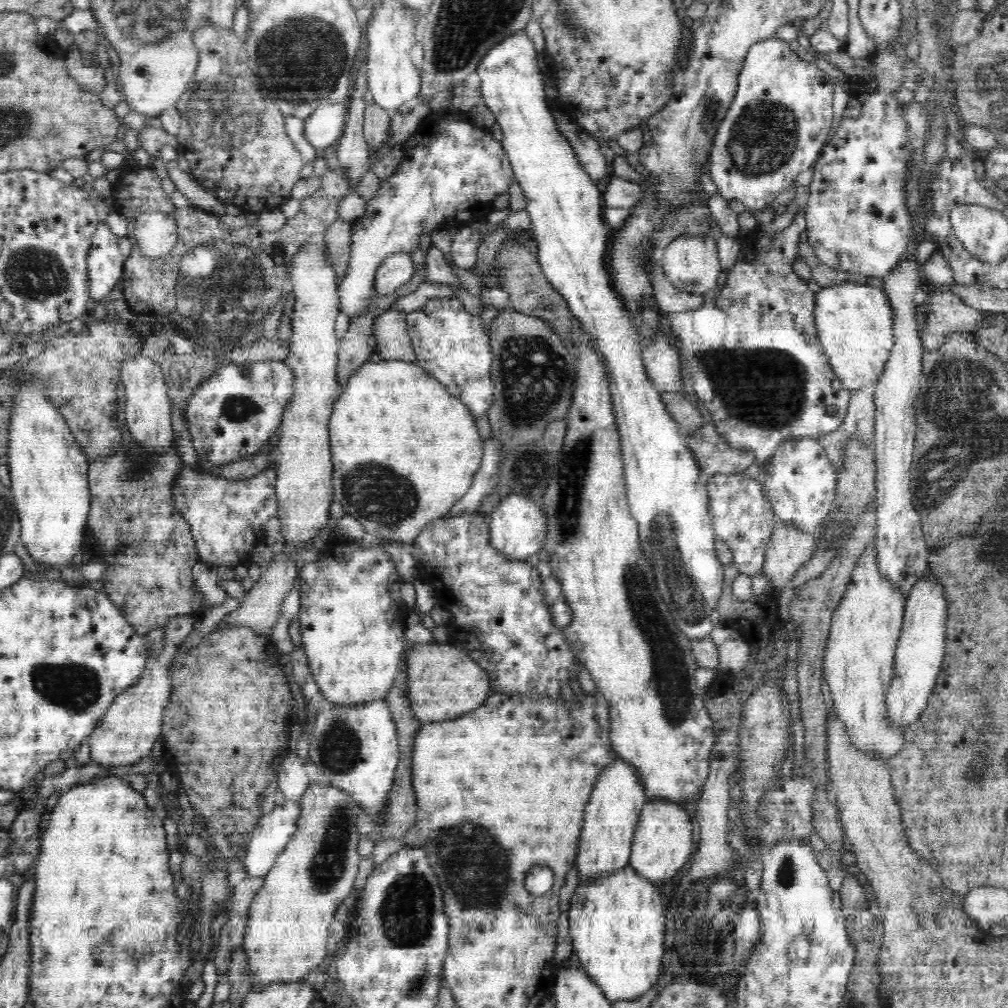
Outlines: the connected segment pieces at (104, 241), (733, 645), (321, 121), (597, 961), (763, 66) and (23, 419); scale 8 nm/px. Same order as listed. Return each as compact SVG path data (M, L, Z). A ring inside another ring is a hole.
M99 222L92 237L92 246L87 256L89 296L92 304L105 300L123 278L124 256L120 253L120 237L110 231L108 224Z
M732 629L732 636L717 649L719 652L719 665L717 666L717 670L719 672L727 670L732 674L738 674L738 672L748 666L750 647L738 630Z
M344 104L320 105L304 120L305 139L320 151L338 143L346 130L346 118Z
M628 865L612 876L580 884L570 900L568 937L580 960L580 970L588 973L604 997L613 1003L638 1000L654 988L662 976L666 914L657 887L652 881L637 876L635 870Z
M768 38L755 42L750 46L746 58L743 62L742 70L738 76L738 87L736 94L733 96L732 103L729 104L728 110L725 111L724 118L716 128L713 134L713 140L709 146L708 168L709 174L714 184L717 186L718 193L731 200L740 200L748 211L769 207L770 203L778 194L784 192L786 188L791 186L798 174L808 170L815 163L816 158L823 149L824 141L830 127L832 126L832 100L834 100L833 85L830 83L828 74L809 61L802 60L798 57L795 50L782 39Z
M39 382L24 384L22 392L14 396L12 419L7 465L11 476L9 488L14 495L20 521L20 543L22 542L25 549L32 554L34 562L64 566L77 555L84 536L84 526L91 512L91 490L87 473L90 460L66 426L64 417L57 412L55 406L49 404L48 397L44 397L43 386Z

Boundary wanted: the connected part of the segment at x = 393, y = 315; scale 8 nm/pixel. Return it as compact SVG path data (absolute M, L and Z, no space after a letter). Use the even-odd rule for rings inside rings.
M390 308L375 319L373 334L376 337L376 352L382 359L416 361L416 353L408 335L407 315L397 308Z

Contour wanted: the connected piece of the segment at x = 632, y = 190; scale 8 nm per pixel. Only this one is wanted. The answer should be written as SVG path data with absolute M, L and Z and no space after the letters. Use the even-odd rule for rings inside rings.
M614 176L603 192L603 196L607 208L632 210L640 201L646 200L646 191L643 189L642 184Z

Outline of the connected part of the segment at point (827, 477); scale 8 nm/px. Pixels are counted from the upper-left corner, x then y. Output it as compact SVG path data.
M796 439L779 446L761 476L777 520L810 534L819 529L836 494L836 477L833 476L831 460L818 439Z

